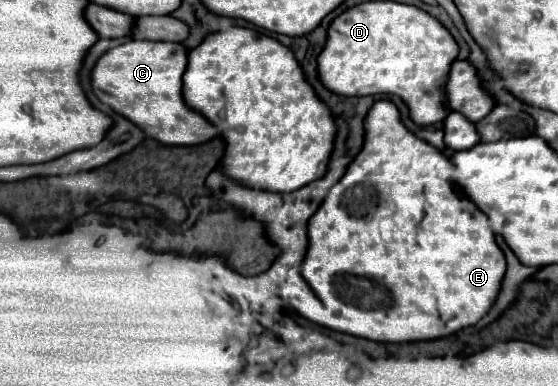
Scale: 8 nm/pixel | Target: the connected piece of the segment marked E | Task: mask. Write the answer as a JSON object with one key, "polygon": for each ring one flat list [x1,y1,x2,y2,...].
{"polygon":[[376,102,364,128,366,140,360,154,310,218,310,246,304,262,308,284,328,310,348,320,352,336,374,342,438,340,474,326,494,306,506,274,506,258,496,244,488,216,454,182,450,158,402,124,394,102]]}

